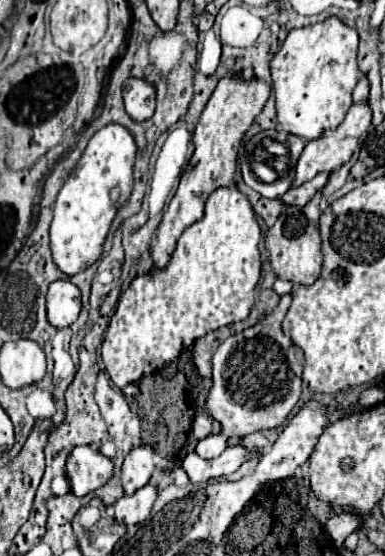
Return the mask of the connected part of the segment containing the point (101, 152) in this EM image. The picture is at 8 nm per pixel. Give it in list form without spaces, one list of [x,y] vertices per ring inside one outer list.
[[[108,124],[90,138],[76,168],[64,180],[54,204],[54,218],[50,224],[50,250],[54,264],[66,276],[74,276],[86,270],[100,258],[102,242],[116,214],[116,206],[110,200],[110,188],[132,190],[134,158],[136,144],[132,140],[132,134],[120,124]]]

